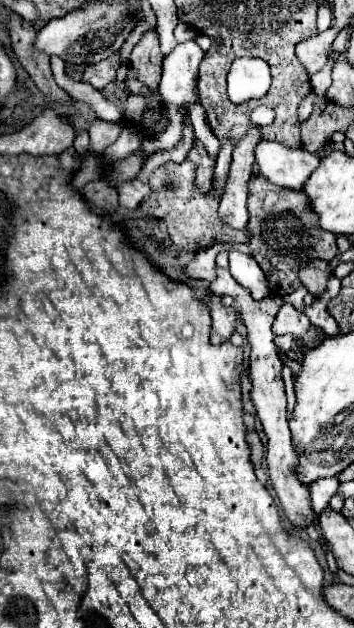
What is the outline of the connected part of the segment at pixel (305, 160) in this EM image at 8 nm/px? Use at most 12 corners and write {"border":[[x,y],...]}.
{"border":[[276,141],[256,145],[258,171],[302,191],[320,159]]}

